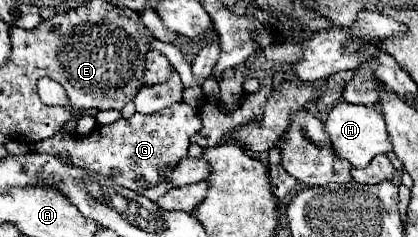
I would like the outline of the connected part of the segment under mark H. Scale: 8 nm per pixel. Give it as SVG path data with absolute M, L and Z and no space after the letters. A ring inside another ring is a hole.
M337 103L329 111L329 115L323 123L323 129L329 135L329 141L331 141L335 155L343 161L349 161L357 169L367 167L375 155L379 155L379 153L385 155L387 151L391 151L391 139L389 139L387 129L385 129L383 115L373 105Z

